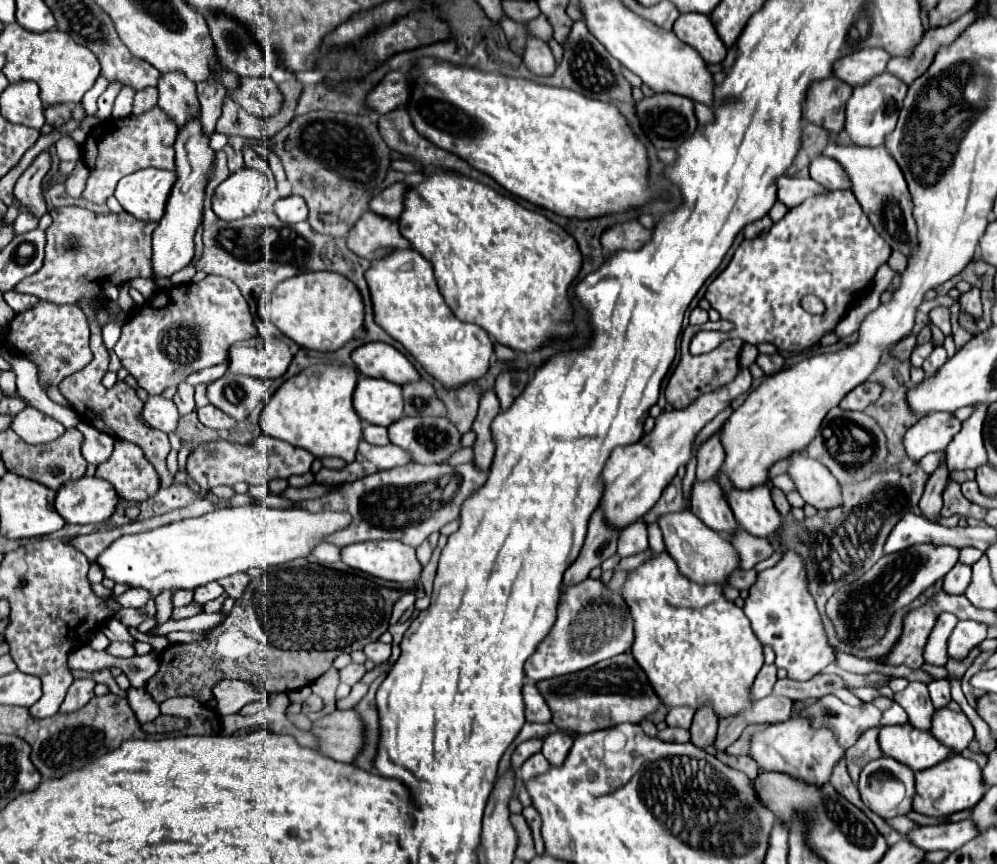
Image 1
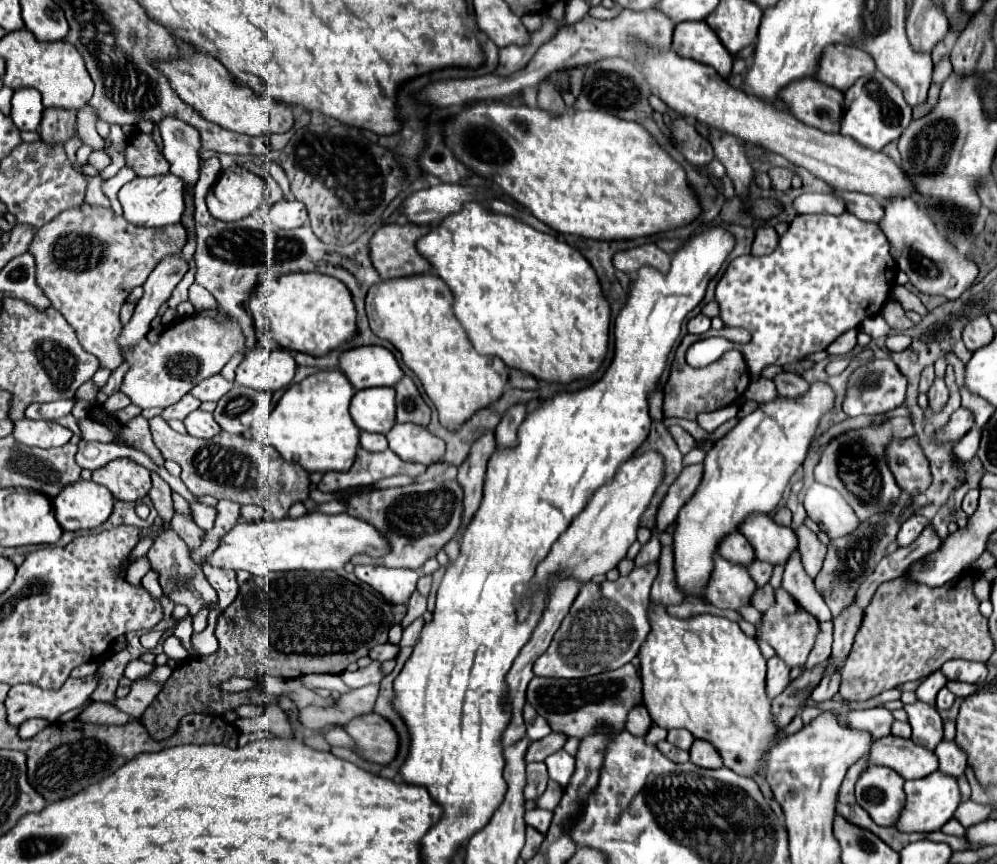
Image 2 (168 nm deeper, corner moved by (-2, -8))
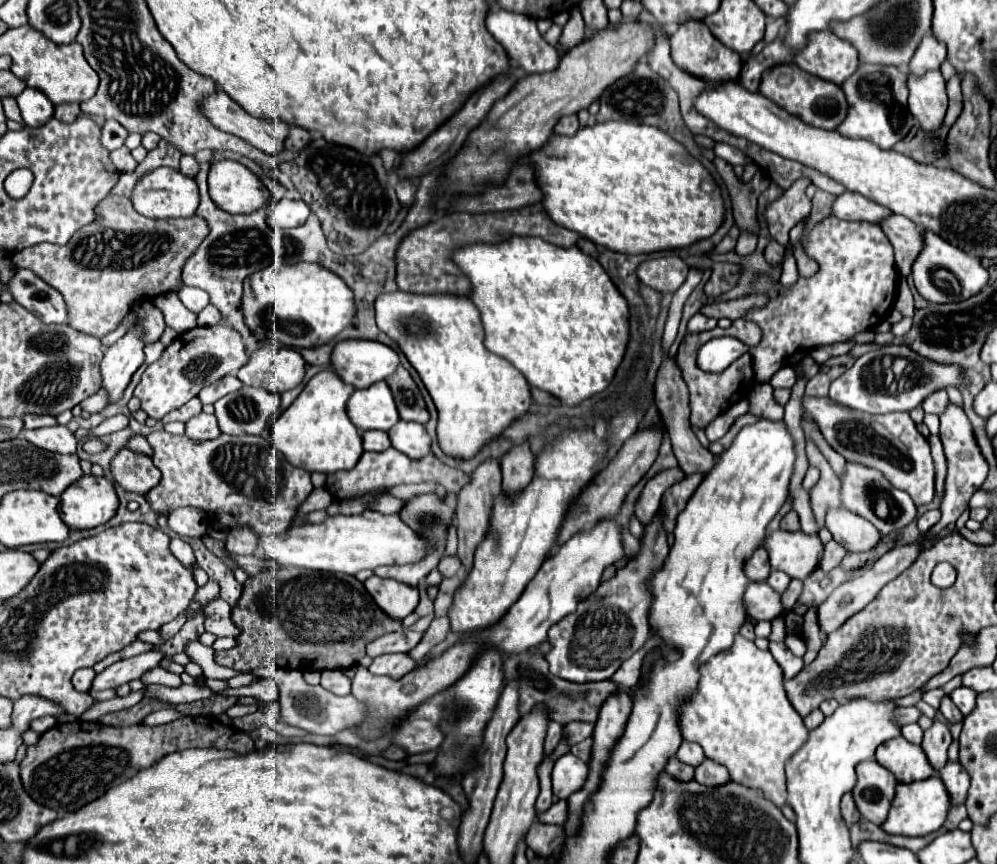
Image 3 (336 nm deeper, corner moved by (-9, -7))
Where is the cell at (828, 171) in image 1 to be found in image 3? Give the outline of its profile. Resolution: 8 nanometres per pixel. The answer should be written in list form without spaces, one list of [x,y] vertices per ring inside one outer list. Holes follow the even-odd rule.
[[[890,214],[888,218],[884,218],[880,226],[882,226],[884,234],[888,236],[890,244],[894,246],[896,266],[898,266],[900,274],[908,276],[914,258],[922,250],[920,228],[912,220],[898,216],[898,214]]]

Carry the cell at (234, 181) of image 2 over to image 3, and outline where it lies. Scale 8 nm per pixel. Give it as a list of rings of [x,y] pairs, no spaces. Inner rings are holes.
[[[234,160],[212,162],[208,174],[210,198],[228,214],[250,214],[270,200],[270,190],[246,166]]]

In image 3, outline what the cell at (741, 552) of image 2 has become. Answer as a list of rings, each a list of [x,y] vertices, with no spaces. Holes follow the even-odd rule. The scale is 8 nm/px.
[[[758,546],[752,552],[752,556],[746,560],[744,572],[746,572],[748,580],[762,582],[762,580],[766,580],[766,574],[770,574],[770,570],[772,568],[770,568],[770,562],[768,562],[768,552],[762,546]]]

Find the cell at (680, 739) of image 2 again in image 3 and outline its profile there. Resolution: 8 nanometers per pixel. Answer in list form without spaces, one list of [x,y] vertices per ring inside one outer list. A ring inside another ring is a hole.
[[[682,740],[680,748],[678,748],[678,752],[676,752],[676,758],[678,758],[680,762],[698,766],[698,762],[702,762],[702,758],[704,758],[704,750],[702,750],[700,744],[696,744],[696,742]]]

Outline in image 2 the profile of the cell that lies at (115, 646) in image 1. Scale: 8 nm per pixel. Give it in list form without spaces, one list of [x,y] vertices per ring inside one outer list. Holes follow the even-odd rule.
[[[137,659],[137,661],[131,661],[131,663],[127,665],[127,669],[125,669],[125,677],[129,677],[131,681],[137,681],[137,679],[149,677],[153,669],[155,669],[153,665],[147,665],[147,663],[143,663],[141,659]]]

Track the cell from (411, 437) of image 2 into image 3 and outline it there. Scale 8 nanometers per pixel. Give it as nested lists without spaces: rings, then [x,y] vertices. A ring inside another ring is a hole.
[[[398,422],[398,426],[394,426],[394,430],[388,430],[390,442],[396,450],[404,452],[408,458],[424,458],[426,454],[430,454],[430,446],[432,440],[426,432],[426,428],[418,422]]]

